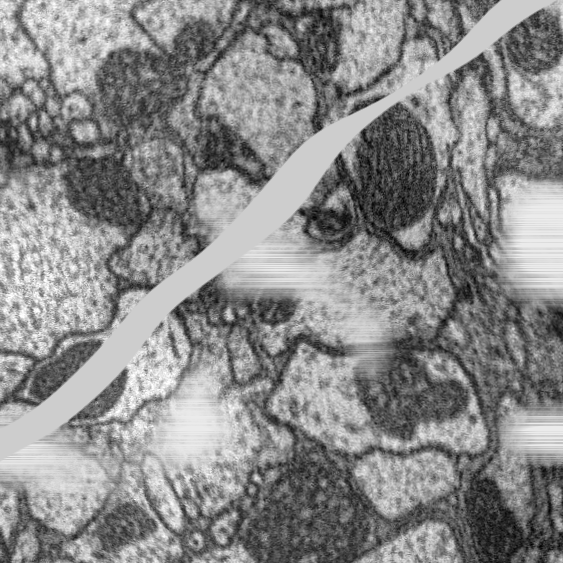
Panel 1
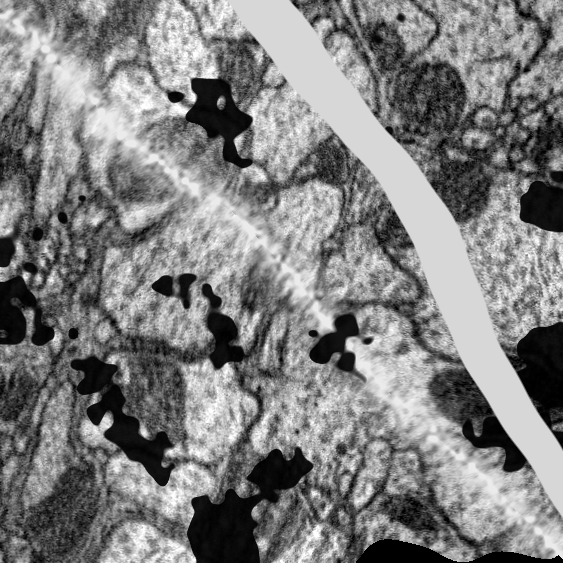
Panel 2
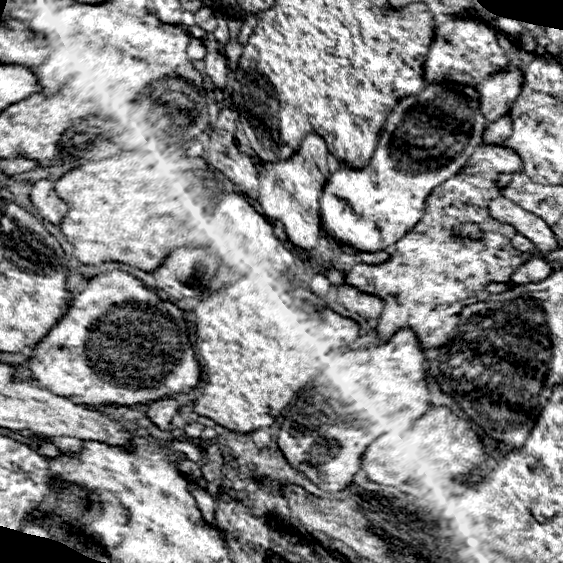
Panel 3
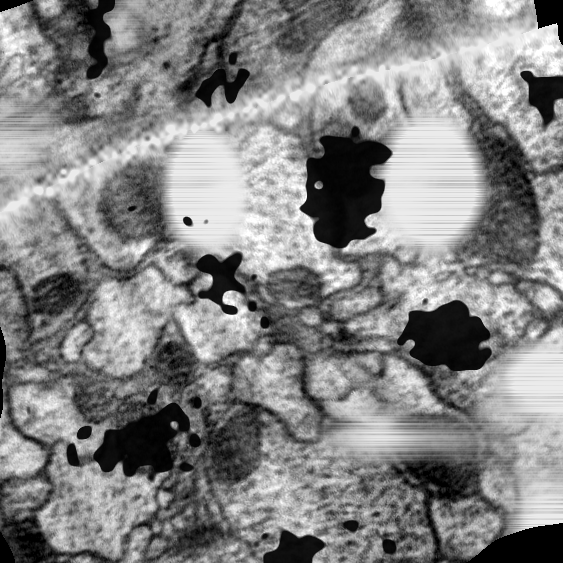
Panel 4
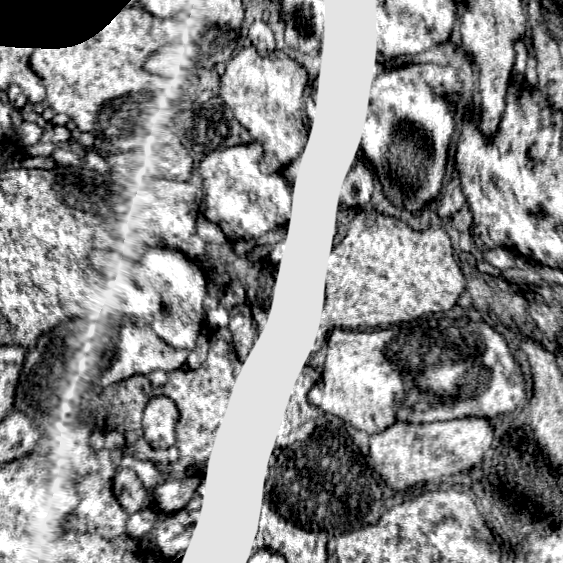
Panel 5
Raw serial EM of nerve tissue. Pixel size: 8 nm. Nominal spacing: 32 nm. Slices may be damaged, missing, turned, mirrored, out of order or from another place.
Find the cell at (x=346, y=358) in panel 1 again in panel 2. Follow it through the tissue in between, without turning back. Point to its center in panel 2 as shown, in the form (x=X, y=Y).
(x=155, y=403)

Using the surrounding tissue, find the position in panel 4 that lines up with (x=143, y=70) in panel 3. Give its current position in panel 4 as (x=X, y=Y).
(x=122, y=482)

